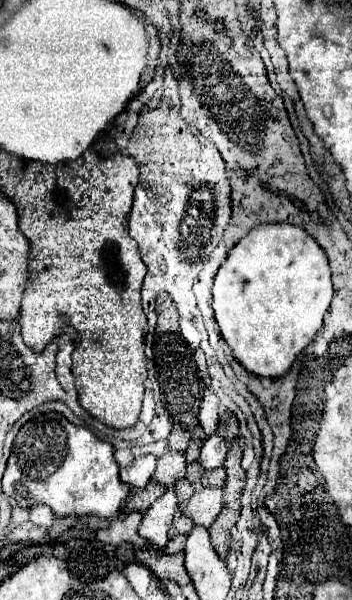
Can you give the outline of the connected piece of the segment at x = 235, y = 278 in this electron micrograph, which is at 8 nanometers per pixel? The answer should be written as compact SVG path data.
M264 223L250 229L228 253L224 265L214 277L212 287L216 323L234 357L258 377L282 377L292 367L298 353L322 327L324 313L328 311L334 295L330 277L328 255L302 227L292 223Z

